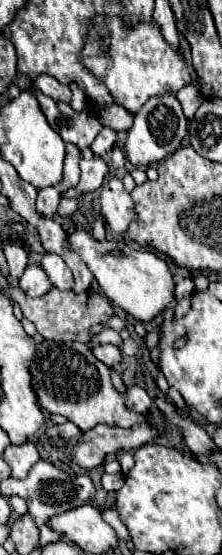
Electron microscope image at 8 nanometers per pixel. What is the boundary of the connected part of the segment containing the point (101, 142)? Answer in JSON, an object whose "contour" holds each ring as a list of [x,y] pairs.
{"contour":[[[101,130],[101,132],[97,134],[97,138],[93,140],[93,144],[91,144],[91,150],[93,150],[97,156],[103,156],[103,158],[105,158],[105,156],[111,152],[115,140],[117,140],[117,134],[115,134],[113,130]]]}

